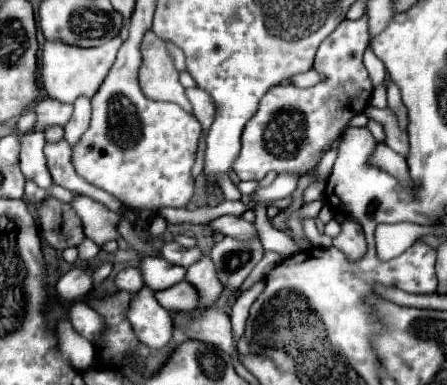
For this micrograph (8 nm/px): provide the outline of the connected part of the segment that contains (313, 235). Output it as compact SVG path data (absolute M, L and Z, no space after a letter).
M312 220L304 222L304 232L306 232L306 236L312 240L312 244L318 246L318 248L330 248L330 246L334 246L334 244L332 244L334 238L330 238L328 234L320 234L320 232L316 232Z

